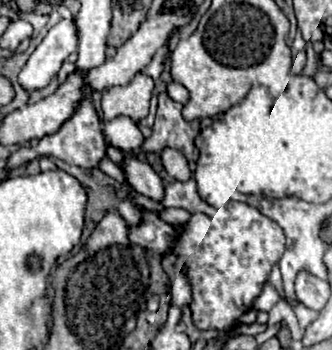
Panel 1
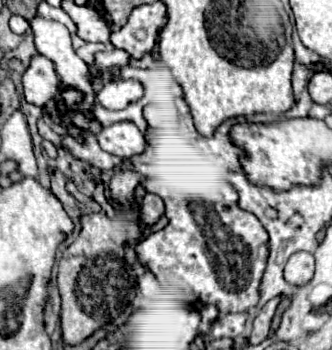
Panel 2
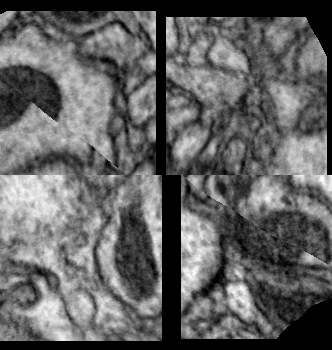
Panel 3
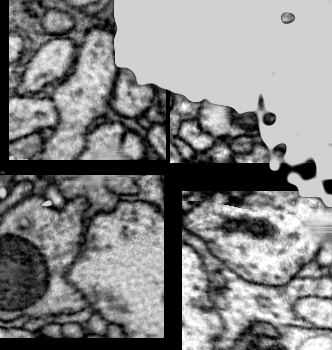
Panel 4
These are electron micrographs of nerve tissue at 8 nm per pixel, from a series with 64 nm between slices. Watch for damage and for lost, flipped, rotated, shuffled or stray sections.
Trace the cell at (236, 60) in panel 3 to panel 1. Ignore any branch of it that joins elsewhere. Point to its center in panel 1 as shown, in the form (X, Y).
(62, 41)

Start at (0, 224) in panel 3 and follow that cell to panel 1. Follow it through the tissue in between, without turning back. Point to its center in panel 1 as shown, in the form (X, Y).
(280, 136)

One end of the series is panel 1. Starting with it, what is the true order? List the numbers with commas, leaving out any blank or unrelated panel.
1, 4, 3, 2

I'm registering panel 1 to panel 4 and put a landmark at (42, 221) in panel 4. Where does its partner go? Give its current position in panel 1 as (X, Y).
(194, 80)

